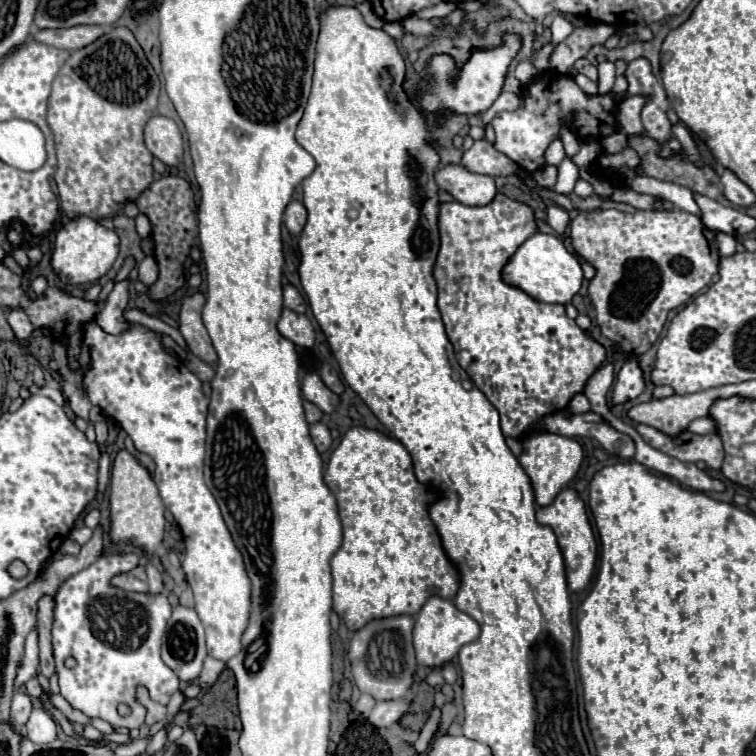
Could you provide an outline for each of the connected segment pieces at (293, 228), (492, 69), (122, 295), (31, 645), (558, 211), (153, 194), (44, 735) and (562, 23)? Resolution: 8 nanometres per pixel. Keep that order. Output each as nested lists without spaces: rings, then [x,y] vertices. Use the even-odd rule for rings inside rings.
[[[292,200],[288,206],[286,206],[286,212],[284,212],[284,224],[288,228],[290,234],[300,234],[304,224],[306,224],[306,208],[302,206],[302,202],[296,202]]]
[[[506,34],[504,38],[504,46],[494,48],[494,50],[474,50],[472,58],[468,60],[468,64],[462,70],[456,70],[454,60],[446,54],[434,56],[430,66],[428,66],[428,74],[432,76],[432,82],[428,84],[428,92],[420,98],[420,108],[426,112],[438,112],[440,108],[448,108],[456,114],[480,114],[486,112],[492,102],[500,96],[502,84],[504,84],[504,76],[508,70],[510,60],[516,56],[520,48],[520,40],[514,34]],[[450,78],[456,78],[456,84],[450,84]]]
[[[128,278],[116,282],[114,290],[106,298],[104,310],[96,316],[96,324],[108,334],[120,334],[130,326],[130,322],[124,318],[124,310],[128,304],[128,286],[130,286]]]
[[[32,630],[26,638],[26,652],[24,652],[22,664],[18,668],[16,688],[20,684],[26,684],[30,678],[36,678],[36,674],[38,674],[38,634],[36,634],[36,630]]]
[[[551,204],[547,212],[548,224],[559,234],[563,235],[570,223],[569,214],[563,208]]]
[[[164,176],[156,182],[152,182],[142,196],[136,200],[136,206],[142,214],[148,216],[150,226],[152,226],[152,240],[154,240],[154,258],[158,262],[160,274],[158,280],[148,288],[148,298],[154,302],[164,300],[166,296],[174,294],[180,290],[186,282],[184,278],[184,262],[192,250],[192,244],[198,236],[198,226],[196,226],[196,202],[194,202],[194,192],[190,184],[180,178],[180,176]]]
[[[34,708],[30,720],[26,722],[26,736],[36,744],[48,744],[56,740],[56,722],[44,708]]]
[[[558,14],[558,16],[554,18],[550,30],[552,30],[552,44],[560,44],[562,40],[566,40],[566,38],[572,34],[574,26],[572,26],[564,16]]]

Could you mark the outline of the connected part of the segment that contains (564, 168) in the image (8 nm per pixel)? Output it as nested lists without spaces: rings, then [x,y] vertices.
[[[564,158],[564,162],[558,166],[558,182],[554,186],[554,192],[570,194],[574,190],[574,184],[578,180],[578,168],[570,158]]]

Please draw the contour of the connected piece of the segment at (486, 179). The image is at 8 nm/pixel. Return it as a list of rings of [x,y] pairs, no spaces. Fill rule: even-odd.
[[[456,164],[440,168],[436,172],[436,182],[466,206],[486,206],[496,196],[496,182],[492,176],[474,174]]]

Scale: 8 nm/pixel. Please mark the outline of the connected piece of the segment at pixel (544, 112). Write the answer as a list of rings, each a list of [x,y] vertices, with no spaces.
[[[544,72],[538,78],[540,78],[540,90],[528,86],[522,94],[520,108],[512,112],[500,112],[492,120],[496,132],[494,148],[506,154],[510,160],[514,160],[528,174],[534,174],[546,164],[544,152],[552,140],[560,138],[562,124],[582,140],[602,140],[616,132],[614,112],[618,100],[614,92],[588,96],[580,90],[580,86],[574,82],[572,76],[556,74],[556,72]]]

